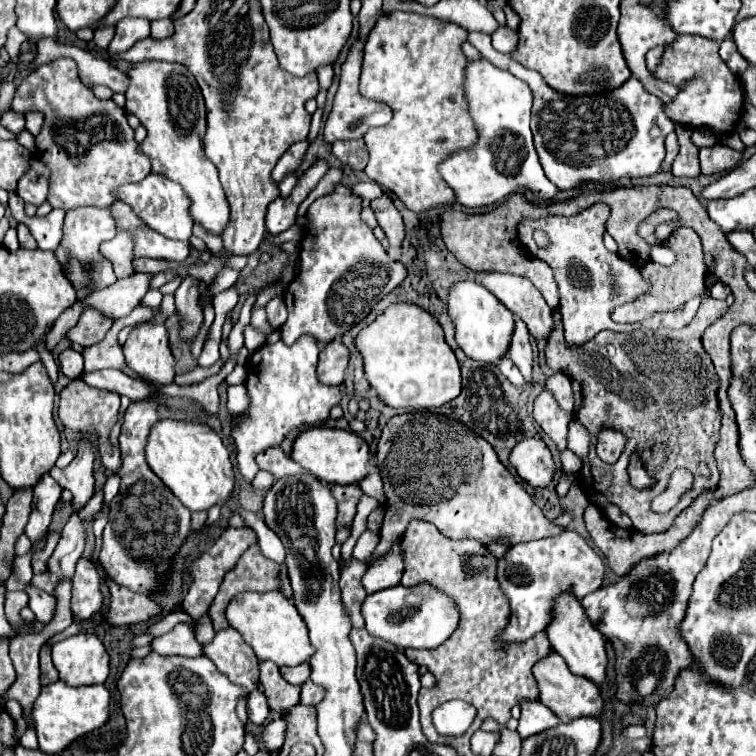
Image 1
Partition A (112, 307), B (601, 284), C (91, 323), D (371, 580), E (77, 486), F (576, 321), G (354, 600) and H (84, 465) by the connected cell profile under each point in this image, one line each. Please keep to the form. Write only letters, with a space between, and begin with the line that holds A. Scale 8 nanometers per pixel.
A
B F
C
D
E H
G

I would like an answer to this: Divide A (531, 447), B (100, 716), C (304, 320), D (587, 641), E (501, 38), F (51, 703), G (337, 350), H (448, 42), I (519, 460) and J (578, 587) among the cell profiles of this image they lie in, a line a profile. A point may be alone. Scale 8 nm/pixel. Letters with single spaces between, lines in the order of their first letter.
A I
B F
C
D
E
G
H
J

